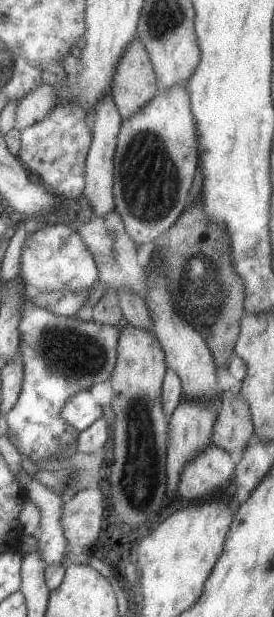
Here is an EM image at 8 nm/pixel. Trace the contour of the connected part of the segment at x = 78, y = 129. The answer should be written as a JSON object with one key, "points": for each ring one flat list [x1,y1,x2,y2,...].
{"points":[[67,101,66,105,57,106,49,111,47,117,19,131,19,149,17,156,28,172,36,174,40,181,51,187,61,198,76,199,81,195,85,185,85,160,92,141,92,131,85,123,85,113,77,101]]}

